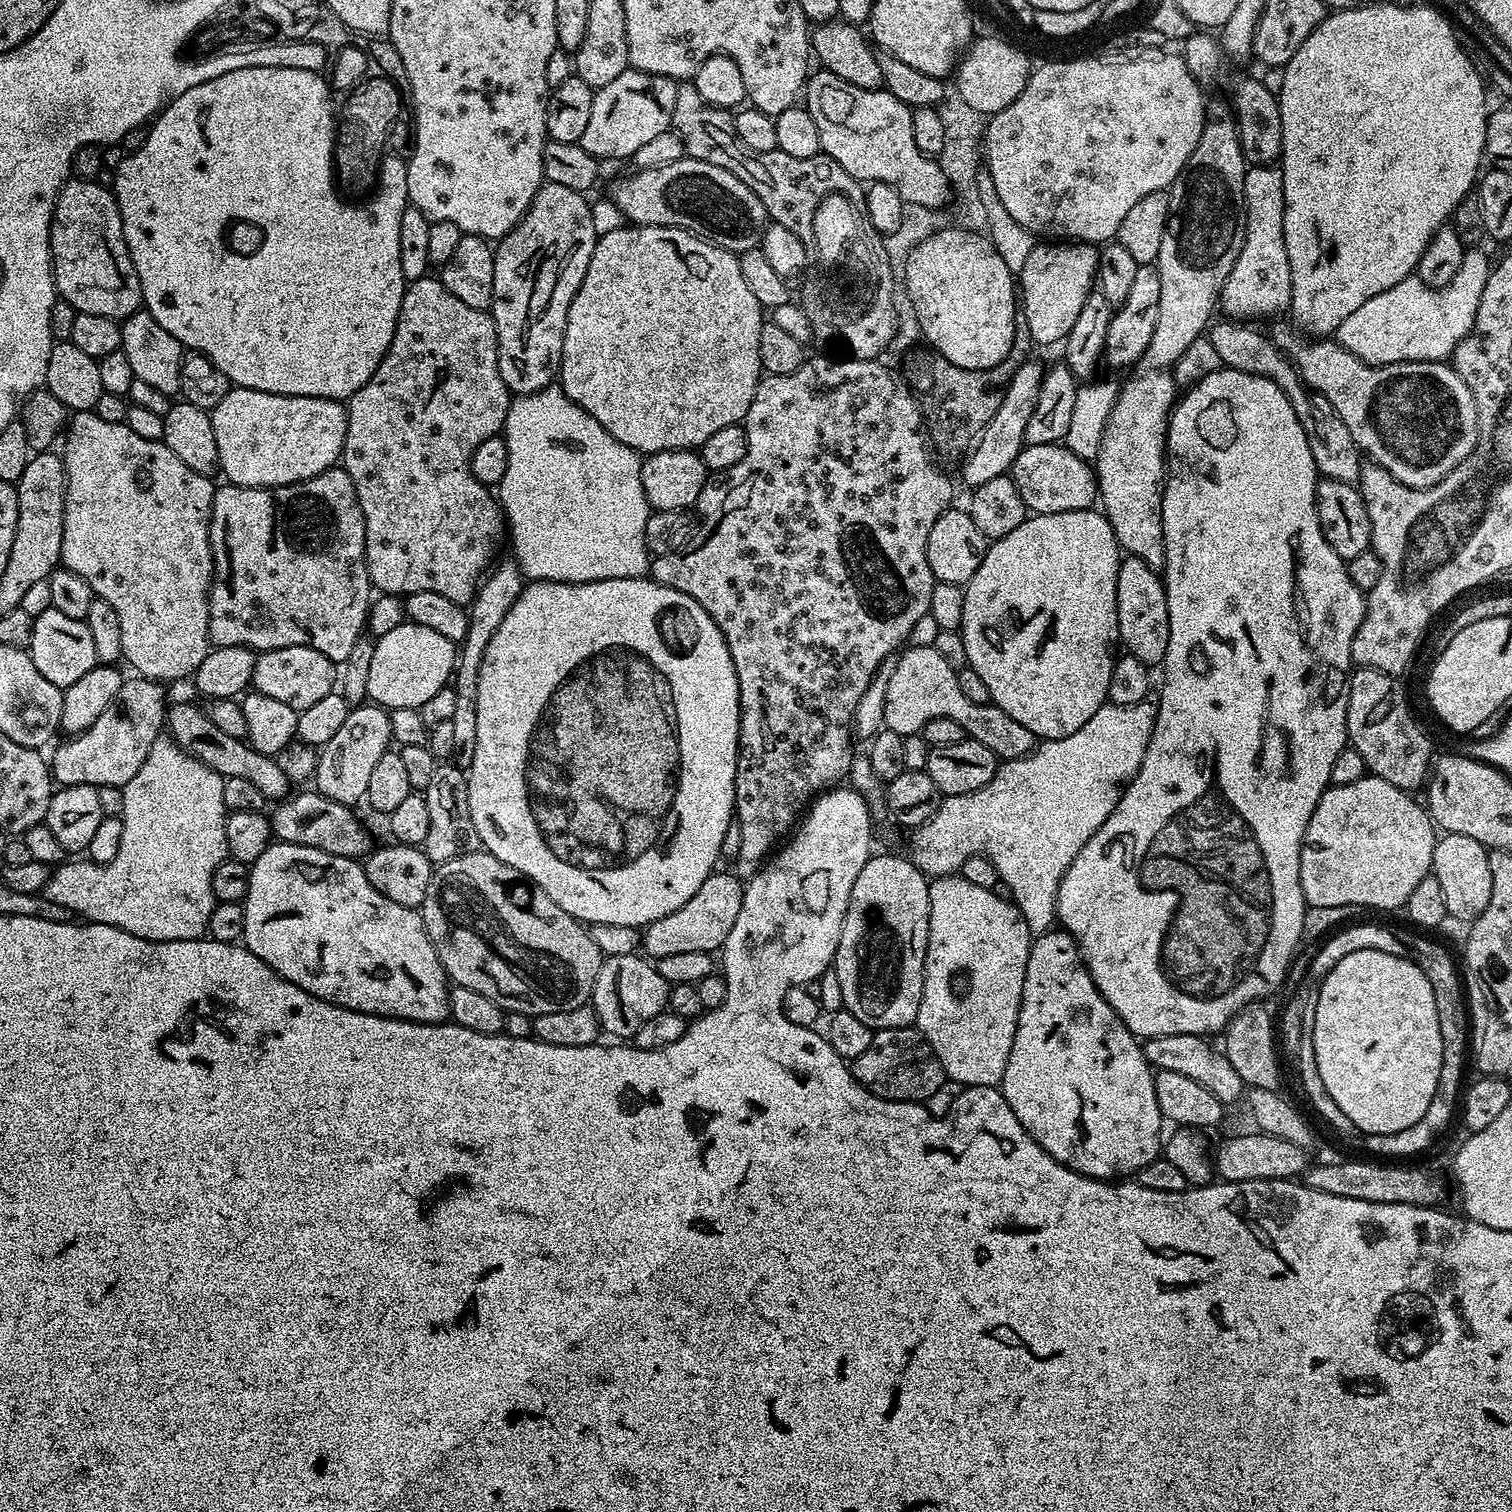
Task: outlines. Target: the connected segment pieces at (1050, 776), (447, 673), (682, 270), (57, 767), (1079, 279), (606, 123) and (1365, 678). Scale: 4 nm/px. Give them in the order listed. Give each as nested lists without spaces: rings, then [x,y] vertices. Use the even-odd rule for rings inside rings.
[[[1152,698],[1135,702],[1133,705],[1116,705],[1105,702],[1094,714],[1094,718],[1090,718],[1090,722],[1086,722],[1086,726],[1082,726],[1082,730],[1074,730],[1074,734],[1070,734],[1066,738],[1037,743],[1035,750],[1029,756],[1023,756],[1017,760],[1003,761],[997,767],[994,778],[990,778],[990,782],[986,782],[986,786],[982,786],[982,790],[971,792],[965,796],[943,797],[936,813],[911,833],[912,853],[910,853],[910,859],[912,865],[920,872],[923,872],[925,876],[935,878],[937,876],[950,876],[959,873],[962,862],[966,862],[968,856],[979,854],[990,858],[990,862],[994,862],[994,870],[998,870],[1000,875],[1000,884],[1003,887],[1008,887],[1009,893],[1007,892],[1007,895],[1022,914],[1022,918],[1029,930],[1034,934],[1049,931],[1057,923],[1056,895],[1058,894],[1058,886],[1066,874],[1070,862],[1074,862],[1074,858],[1078,858],[1078,850],[1082,850],[1082,846],[1086,846],[1086,842],[1098,830],[1098,826],[1102,826],[1102,822],[1106,822],[1106,818],[1110,818],[1110,814],[1116,809],[1116,804],[1120,800],[1121,792],[1124,791],[1127,785],[1131,784],[1138,774],[1140,763],[1146,754],[1146,746],[1150,742],[1150,734],[1156,719],[1157,707],[1157,701]]]
[[[403,622],[389,633],[375,637],[374,654],[370,654],[370,678],[366,682],[367,699],[385,710],[418,710],[453,679],[457,655],[457,645],[430,630],[430,626]]]
[[[623,226],[597,239],[586,278],[582,278],[582,286],[578,286],[574,302],[570,302],[570,310],[566,314],[558,384],[574,403],[586,410],[586,414],[598,418],[598,422],[602,422],[602,426],[606,426],[606,430],[610,430],[610,434],[618,438],[618,442],[630,446],[636,452],[651,454],[683,448],[699,450],[706,438],[711,438],[725,426],[740,424],[750,410],[750,402],[754,402],[756,387],[762,379],[758,334],[762,334],[765,322],[765,309],[761,308],[758,298],[754,298],[754,293],[746,287],[737,253],[728,252],[725,248],[719,248],[718,245],[702,240],[690,232],[683,232],[680,228]]]
[[[125,679],[122,690],[118,690],[114,702],[102,710],[94,726],[75,733],[65,744],[55,745],[56,753],[50,756],[50,771],[57,785],[89,784],[101,790],[120,790],[142,770],[150,746],[161,737],[160,727],[163,729],[166,724],[165,685],[158,680],[135,679]]]
[[[1083,242],[1037,243],[1018,273],[1022,320],[1038,344],[1061,343],[1067,339],[1086,298],[1093,291],[1098,271],[1099,249]]]
[[[629,70],[618,74],[610,86],[595,89],[590,123],[579,143],[582,150],[604,162],[632,157],[646,142],[671,129],[676,85],[677,81],[665,76]]]
[[[1357,667],[1348,682],[1348,743],[1366,762],[1368,772],[1394,786],[1413,790],[1425,783],[1434,759],[1432,744],[1412,717],[1401,681],[1382,670]]]

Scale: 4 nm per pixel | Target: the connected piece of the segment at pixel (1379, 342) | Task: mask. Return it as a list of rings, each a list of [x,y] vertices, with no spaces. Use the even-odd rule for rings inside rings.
[[[1480,250],[1465,251],[1458,274],[1446,286],[1431,288],[1415,276],[1407,276],[1402,282],[1374,294],[1346,322],[1338,326],[1334,334],[1347,352],[1367,364],[1393,364],[1411,360],[1447,361],[1453,350],[1466,338],[1474,326],[1478,314],[1478,302],[1482,302],[1482,290],[1486,290],[1486,278],[1490,260]]]

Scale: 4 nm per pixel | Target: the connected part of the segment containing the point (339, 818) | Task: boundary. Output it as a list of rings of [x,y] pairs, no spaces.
[[[315,790],[296,795],[293,793],[279,801],[273,808],[275,809],[268,816],[272,835],[281,843],[310,846],[312,849],[334,854],[335,857],[352,859],[362,858],[371,851],[374,841],[352,814],[353,809],[349,805],[327,799]]]

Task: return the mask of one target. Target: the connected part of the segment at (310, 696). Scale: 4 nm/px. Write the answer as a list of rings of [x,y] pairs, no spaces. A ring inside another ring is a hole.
[[[286,646],[257,655],[251,687],[266,694],[266,698],[278,698],[278,702],[286,702],[286,706],[299,714],[315,706],[321,698],[326,698],[326,694],[334,691],[337,684],[337,665],[326,658],[326,654],[310,646]]]

